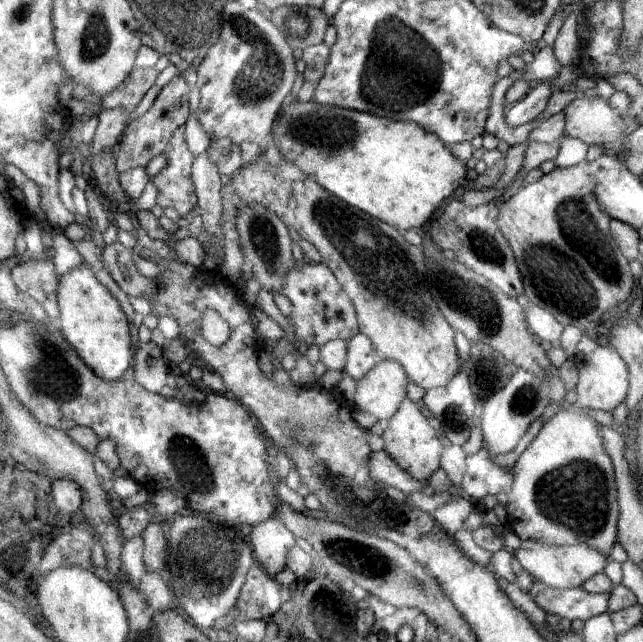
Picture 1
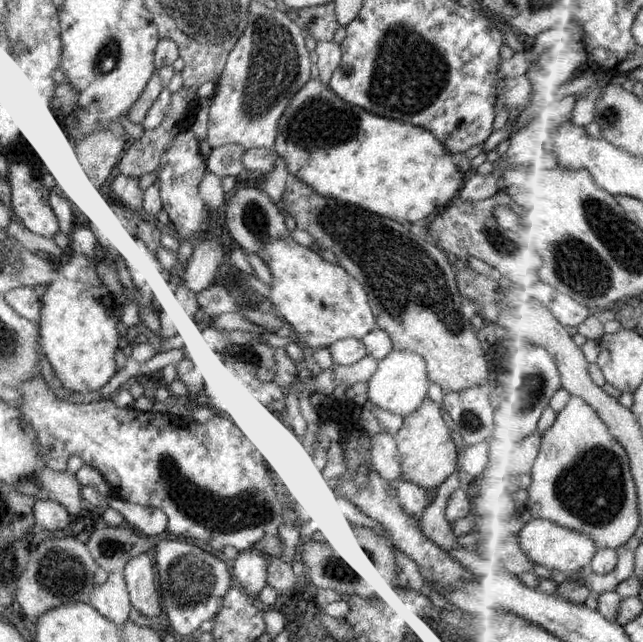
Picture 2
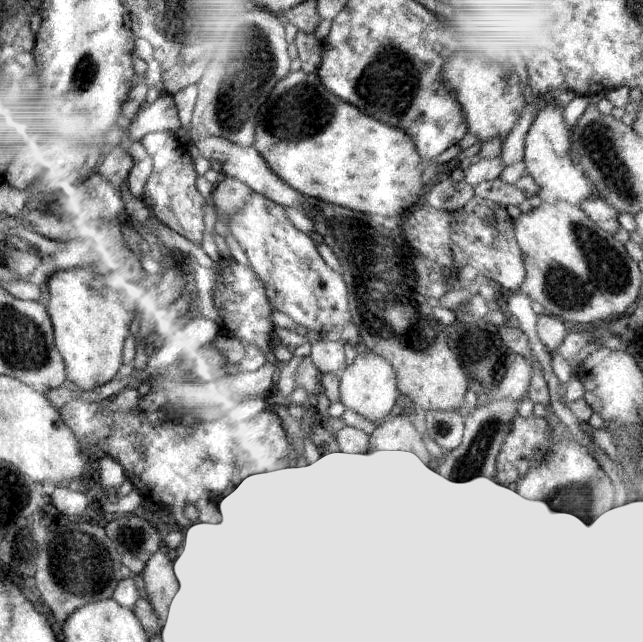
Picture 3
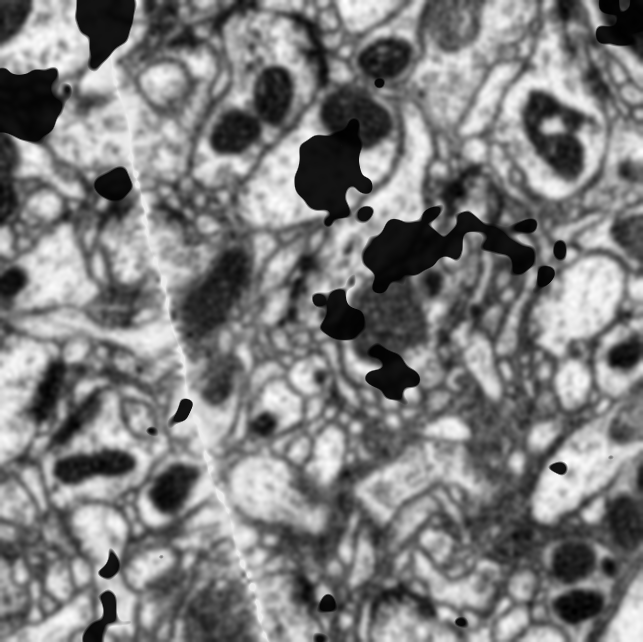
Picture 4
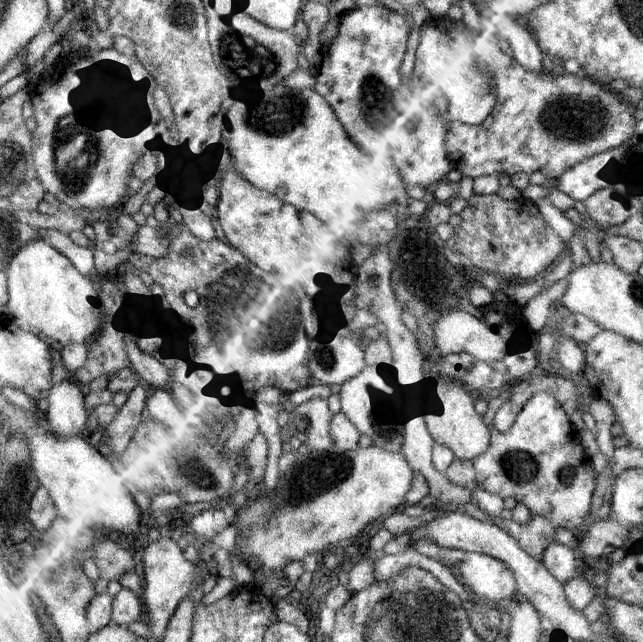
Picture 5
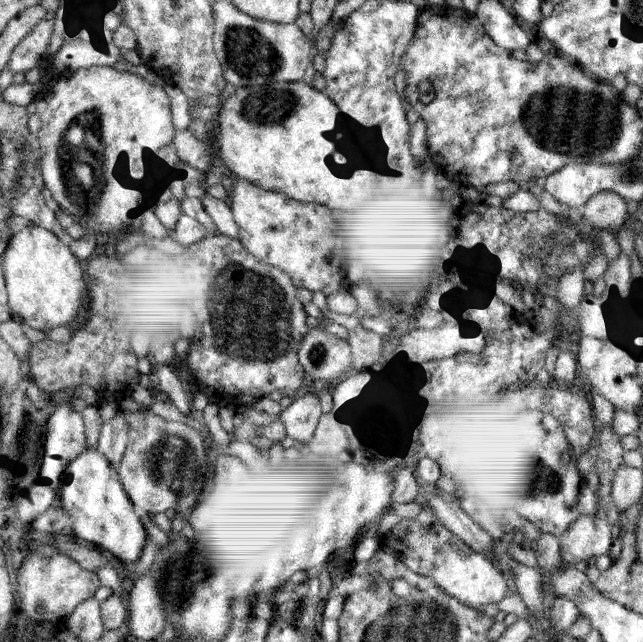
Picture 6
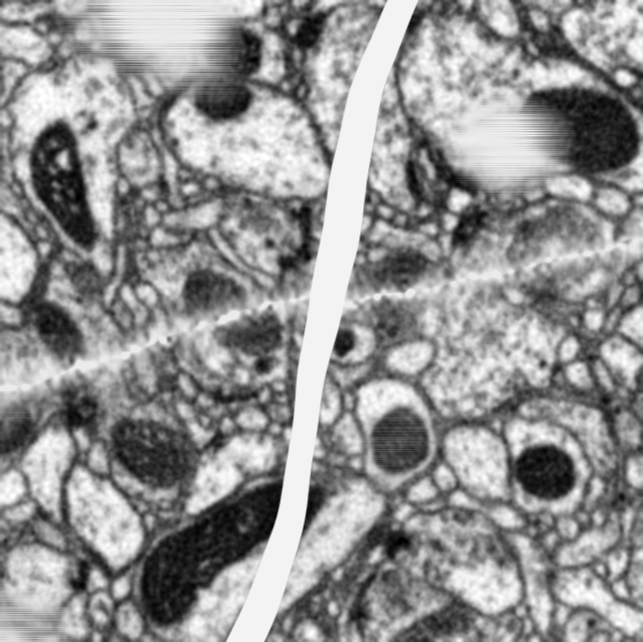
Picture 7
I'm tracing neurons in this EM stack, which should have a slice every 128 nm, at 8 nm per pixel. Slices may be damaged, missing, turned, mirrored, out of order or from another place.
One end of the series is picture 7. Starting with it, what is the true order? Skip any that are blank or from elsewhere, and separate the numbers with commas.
7, 6, 5, 4, 3, 2, 1

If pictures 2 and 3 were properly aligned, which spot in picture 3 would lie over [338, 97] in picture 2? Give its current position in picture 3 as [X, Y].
[321, 92]

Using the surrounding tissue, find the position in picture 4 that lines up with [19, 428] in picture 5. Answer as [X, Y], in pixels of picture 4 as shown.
[621, 430]

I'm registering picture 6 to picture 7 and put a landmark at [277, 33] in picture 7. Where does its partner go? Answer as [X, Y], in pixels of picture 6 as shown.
[305, 36]

